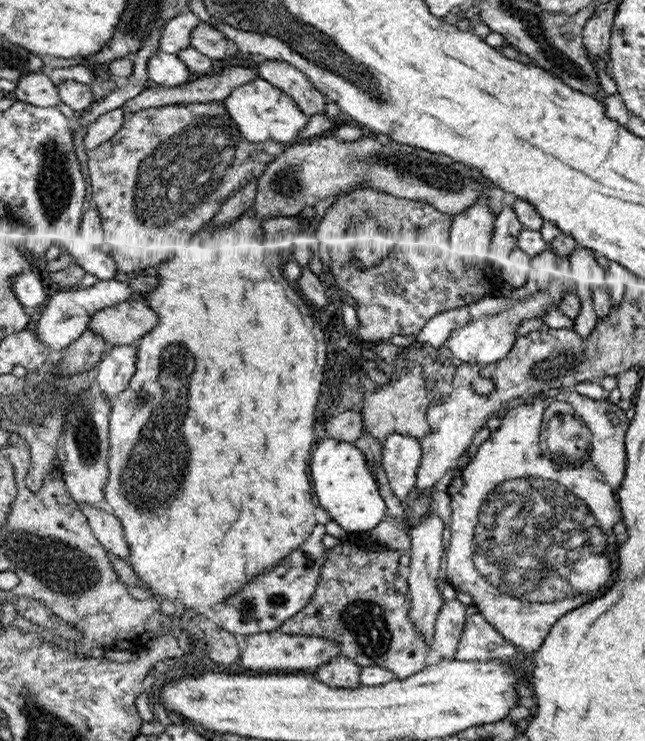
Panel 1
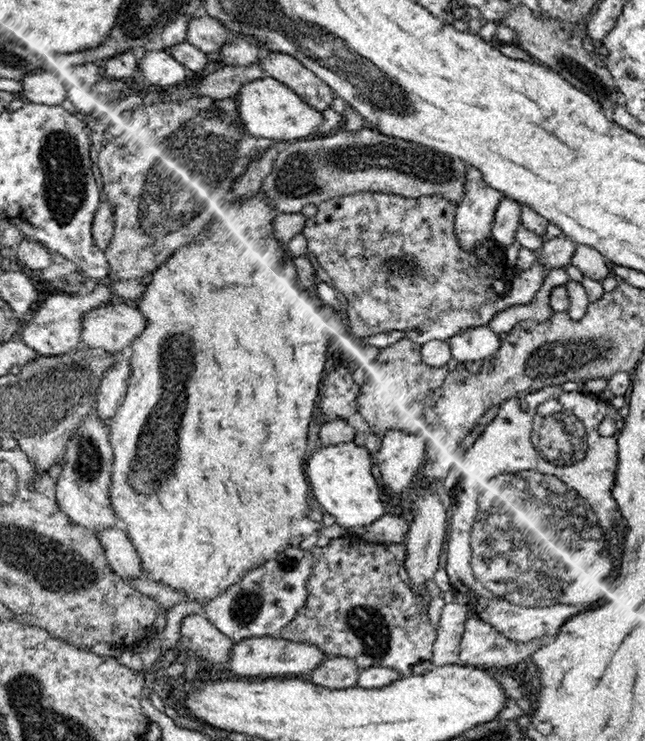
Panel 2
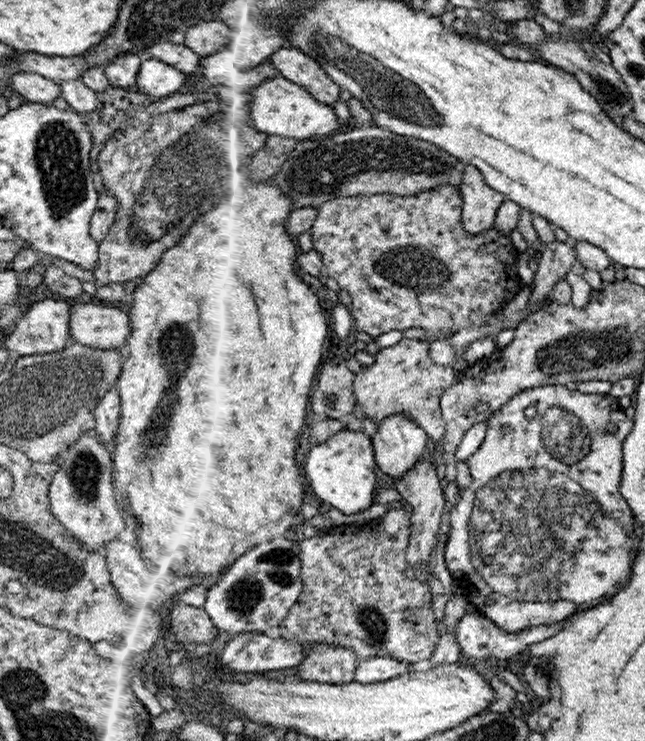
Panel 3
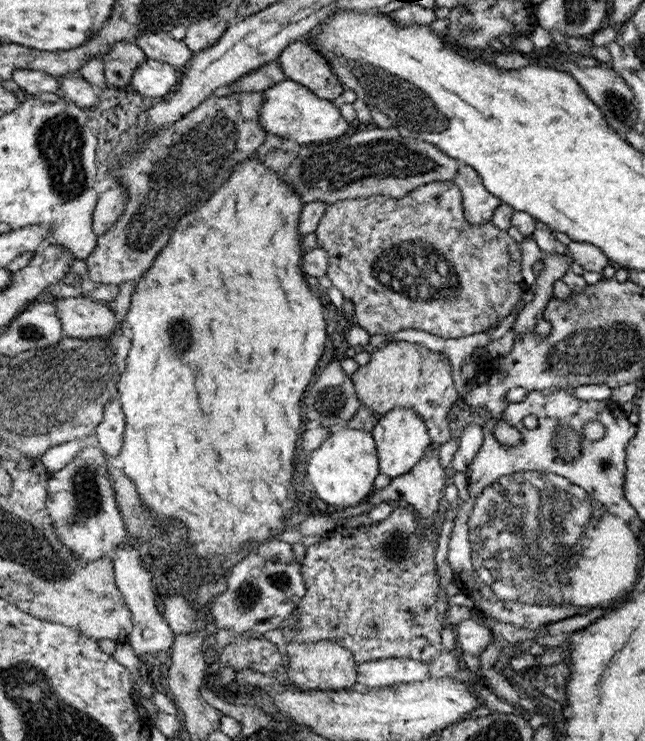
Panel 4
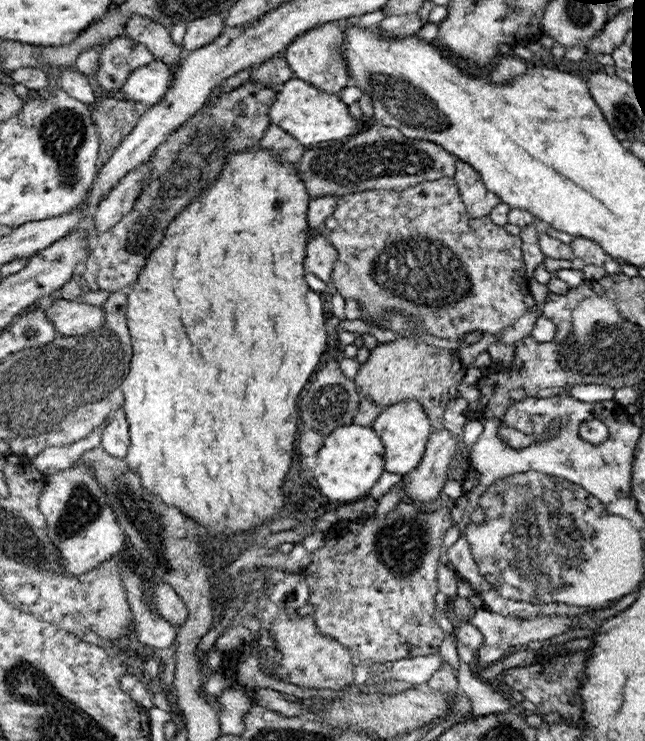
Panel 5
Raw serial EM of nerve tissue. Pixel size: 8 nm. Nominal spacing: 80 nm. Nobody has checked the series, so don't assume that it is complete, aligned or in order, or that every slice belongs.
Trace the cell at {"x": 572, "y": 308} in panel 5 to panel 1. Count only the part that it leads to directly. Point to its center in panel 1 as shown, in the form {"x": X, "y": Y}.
{"x": 630, "y": 337}

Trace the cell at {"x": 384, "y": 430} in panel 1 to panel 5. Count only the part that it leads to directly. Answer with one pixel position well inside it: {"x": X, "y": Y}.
{"x": 407, "y": 368}

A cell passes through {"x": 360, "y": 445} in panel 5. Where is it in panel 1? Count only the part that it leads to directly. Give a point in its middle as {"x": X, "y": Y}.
{"x": 346, "y": 488}

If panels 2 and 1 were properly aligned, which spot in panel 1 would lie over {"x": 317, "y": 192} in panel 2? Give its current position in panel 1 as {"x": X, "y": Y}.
{"x": 315, "y": 195}

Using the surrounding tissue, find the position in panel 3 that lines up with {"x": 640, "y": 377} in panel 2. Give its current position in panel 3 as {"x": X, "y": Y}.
{"x": 644, "y": 376}

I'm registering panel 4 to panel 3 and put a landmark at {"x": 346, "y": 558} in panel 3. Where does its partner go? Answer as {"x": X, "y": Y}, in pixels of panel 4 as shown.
{"x": 345, "y": 562}

